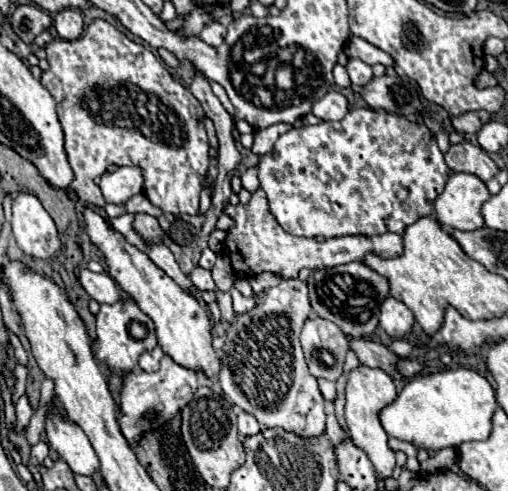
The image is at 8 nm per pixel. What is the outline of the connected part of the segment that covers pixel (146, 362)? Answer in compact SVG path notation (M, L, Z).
M157 348L157 350L153 350L153 352L145 352L145 354L139 358L141 370L145 370L145 372L155 372L155 370L159 368L161 356L163 356L163 350L161 350L161 348Z

